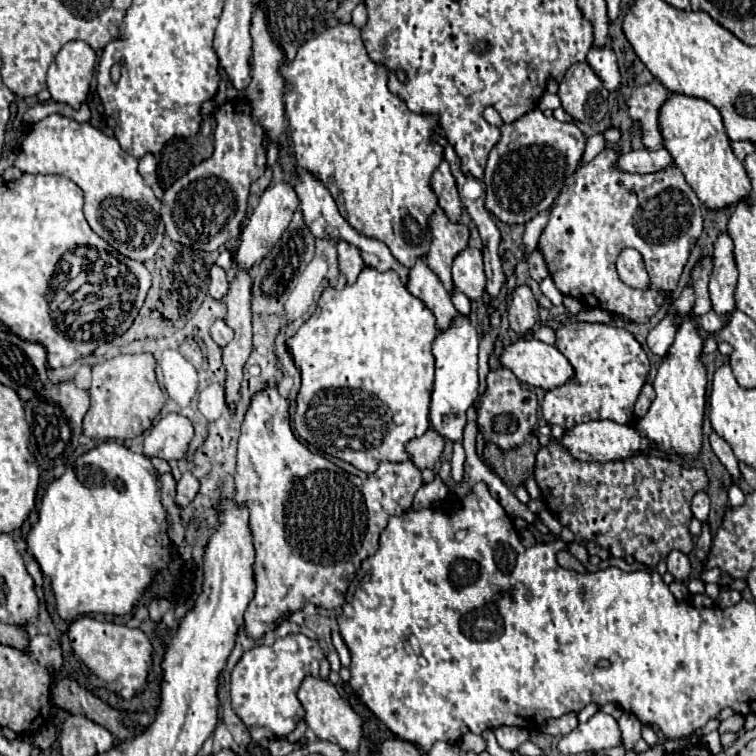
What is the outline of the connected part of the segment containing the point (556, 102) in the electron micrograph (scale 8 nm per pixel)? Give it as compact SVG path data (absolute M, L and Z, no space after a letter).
M548 91L544 93L544 96L538 102L538 108L542 111L547 109L555 110L561 107L561 102L557 94L550 94Z

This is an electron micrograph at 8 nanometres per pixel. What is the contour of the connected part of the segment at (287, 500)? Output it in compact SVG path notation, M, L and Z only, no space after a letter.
M268 382L262 390L254 392L252 400L250 400L250 406L248 406L248 412L244 416L244 422L242 422L242 436L238 440L238 468L236 468L236 496L234 500L236 502L242 502L242 504L248 504L250 508L250 530L252 530L252 542L254 542L254 548L256 548L256 562L254 562L254 578L256 578L256 592L254 592L254 598L252 602L248 604L248 610L244 614L244 626L246 626L246 632L250 638L258 640L262 638L266 632L270 632L274 626L278 626L284 618L288 618L292 612L304 608L304 604L314 604L314 606L320 606L320 608L340 608L344 604L344 594L352 582L352 578L356 576L356 564L360 564L364 558L372 556L378 548L378 536L380 532L386 528L388 524L388 518L390 516L400 516L402 512L406 512L410 506L412 506L412 500L414 500L414 494L418 492L418 488L424 484L422 480L422 474L420 470L416 468L416 464L412 460L408 462L402 462L402 464L392 464L392 462L380 462L378 470L374 474L370 474L368 478L358 478L358 476L352 476L348 472L344 472L342 468L338 468L336 464L332 464L330 460L326 460L324 456L318 456L318 454L312 454L294 434L292 434L292 428L290 428L290 402L288 398L282 398L278 394L278 388L274 382Z

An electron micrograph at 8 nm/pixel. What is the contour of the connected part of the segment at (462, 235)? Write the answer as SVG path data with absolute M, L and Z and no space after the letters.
M436 208L436 212L428 218L428 228L432 234L432 242L430 242L430 252L426 256L426 264L442 280L446 290L452 292L450 266L452 266L456 252L468 246L470 232L464 224L450 222L442 208Z

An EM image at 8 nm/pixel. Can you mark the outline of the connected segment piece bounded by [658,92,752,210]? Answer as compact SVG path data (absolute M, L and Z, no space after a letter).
M672 92L660 108L658 126L664 138L664 148L672 154L676 168L710 210L720 210L750 196L752 186L744 164L734 156L722 116L710 102Z

